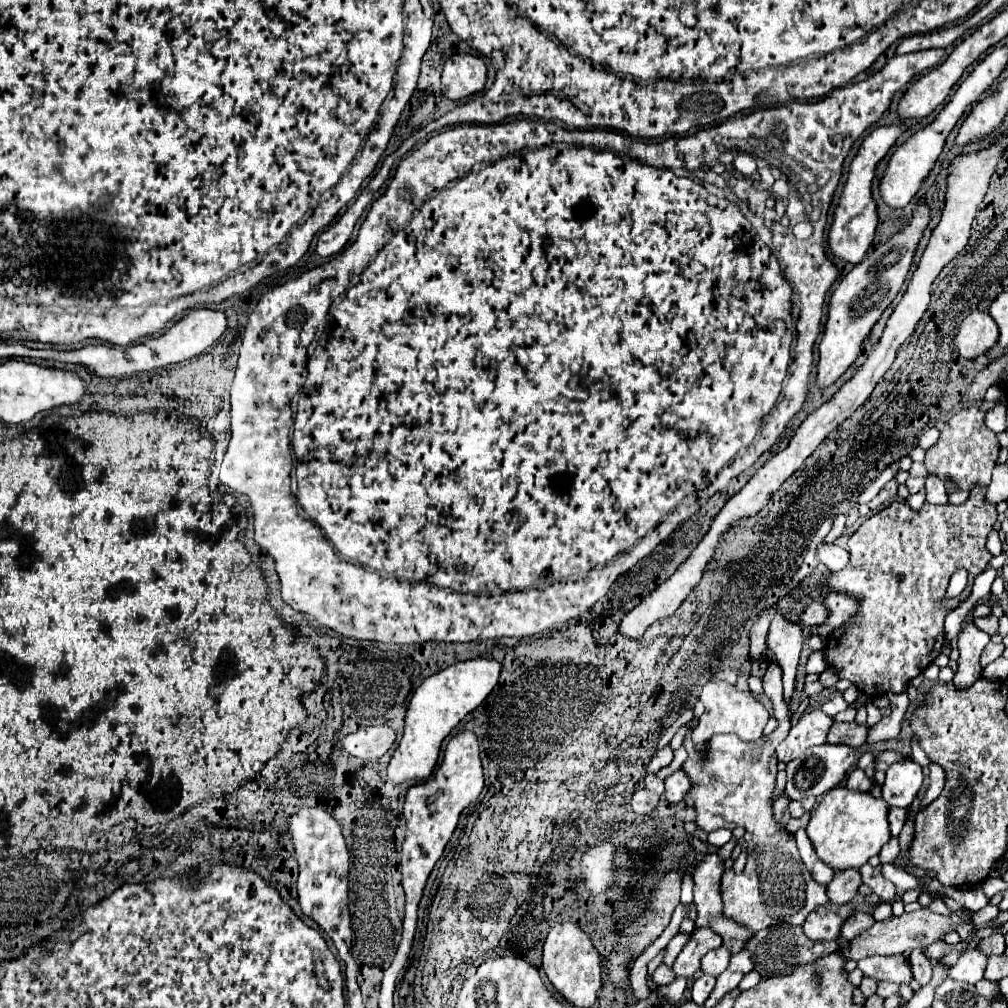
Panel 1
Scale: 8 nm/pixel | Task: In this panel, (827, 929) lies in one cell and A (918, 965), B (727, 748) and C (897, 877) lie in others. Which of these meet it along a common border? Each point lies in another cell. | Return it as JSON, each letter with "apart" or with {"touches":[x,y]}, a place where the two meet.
{"A":"apart","B":{"touches":[814,910]},"C":"apart"}

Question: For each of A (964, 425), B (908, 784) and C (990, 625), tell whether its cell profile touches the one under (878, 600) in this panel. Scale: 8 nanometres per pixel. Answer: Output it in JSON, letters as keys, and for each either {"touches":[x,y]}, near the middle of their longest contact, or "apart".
{"A":{"touches":[978,485]},"B":"apart","C":"apart"}

